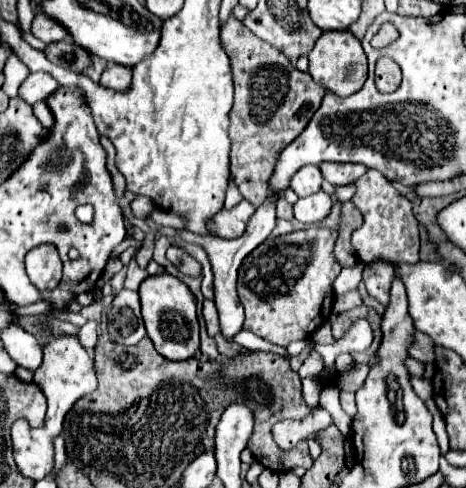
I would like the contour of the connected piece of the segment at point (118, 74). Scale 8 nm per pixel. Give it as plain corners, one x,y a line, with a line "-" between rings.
109,63
101,75
101,85
111,87
115,91
129,91
131,87
131,67
123,67
117,63

